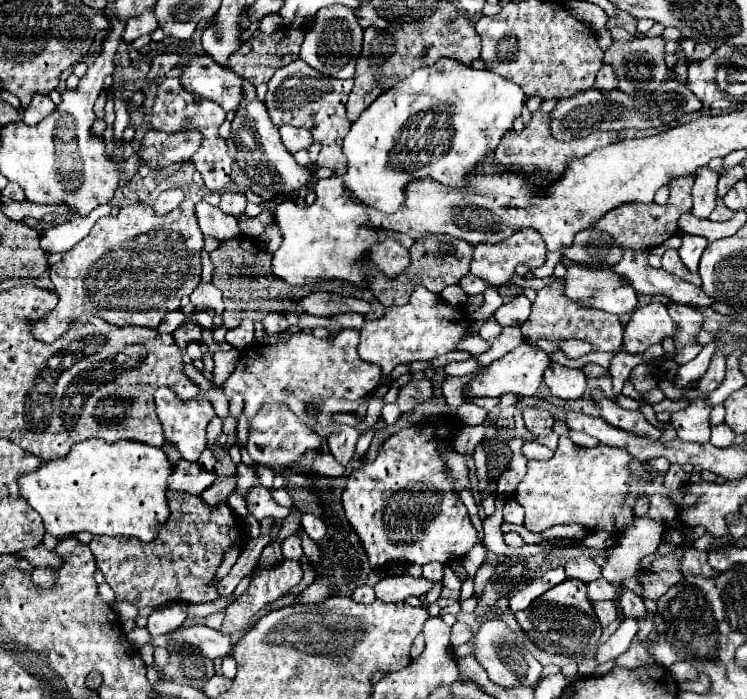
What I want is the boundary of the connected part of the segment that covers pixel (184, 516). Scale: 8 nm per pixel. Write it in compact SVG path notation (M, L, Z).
M167 491L167 503L171 509L169 519L161 525L159 537L151 541L151 545L143 545L143 541L135 541L129 537L93 537L89 547L95 555L97 567L101 569L105 583L115 591L117 599L129 601L135 607L167 607L173 603L185 605L199 605L207 601L219 599L217 591L217 569L223 563L223 557L229 549L235 547L235 541L243 537L245 523L241 523L235 513L229 509L227 503L219 503L209 507L201 495L191 495L183 491Z

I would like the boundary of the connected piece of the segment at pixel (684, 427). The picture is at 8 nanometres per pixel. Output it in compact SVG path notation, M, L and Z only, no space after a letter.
M699 397L685 411L673 413L669 423L675 427L681 441L707 443L711 437L709 411L711 411L711 407L703 401L703 397Z

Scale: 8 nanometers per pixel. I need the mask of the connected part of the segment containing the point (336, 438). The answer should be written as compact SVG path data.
M341 425L335 433L331 433L327 437L327 445L333 453L333 457L341 463L341 465L347 465L347 461L351 459L353 455L353 449L355 449L355 443L359 439L359 431L355 427L349 427L349 425Z

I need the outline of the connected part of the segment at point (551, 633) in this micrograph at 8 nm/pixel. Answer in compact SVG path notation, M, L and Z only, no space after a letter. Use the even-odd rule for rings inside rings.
M565 579L563 583L551 587L543 597L537 597L523 613L515 613L521 629L529 639L547 653L567 655L581 661L593 647L597 647L601 637L601 625L595 617L593 605L585 595L585 583L581 579Z

